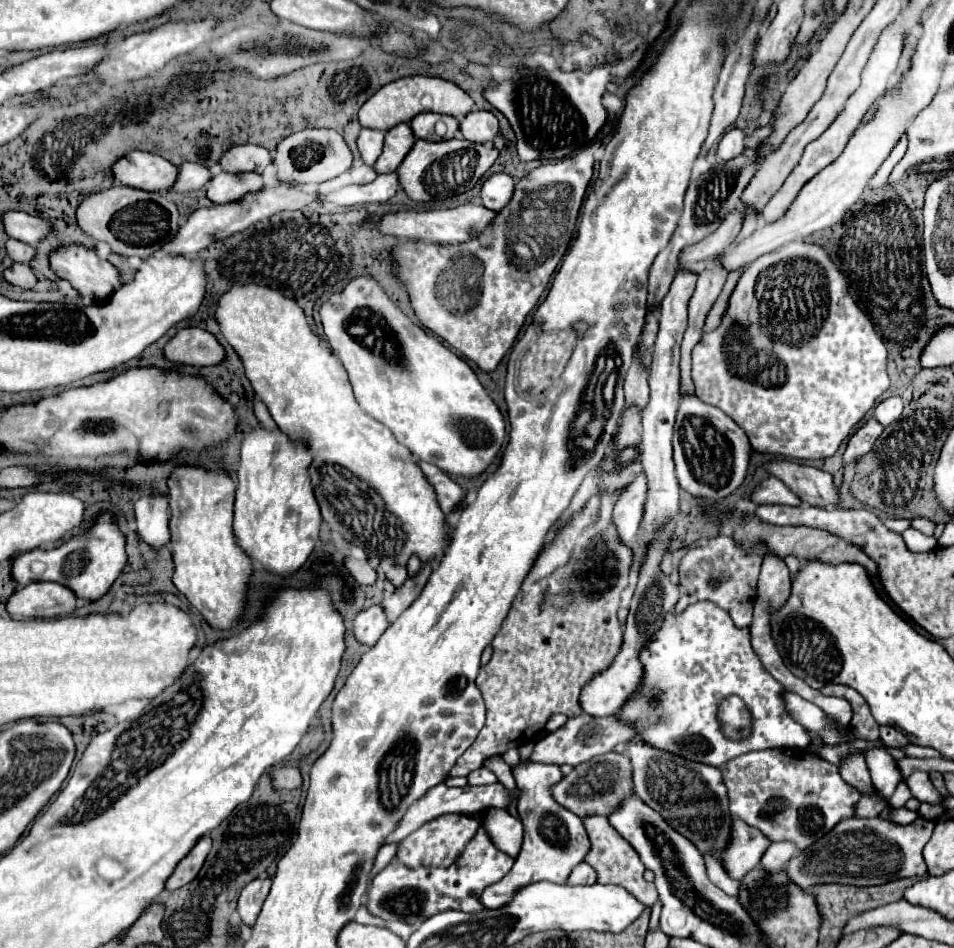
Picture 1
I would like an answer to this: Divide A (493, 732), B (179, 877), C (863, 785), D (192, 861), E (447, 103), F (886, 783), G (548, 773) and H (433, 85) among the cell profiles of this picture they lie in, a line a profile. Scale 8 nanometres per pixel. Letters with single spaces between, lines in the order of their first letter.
A
B D
C
E H
F
G

